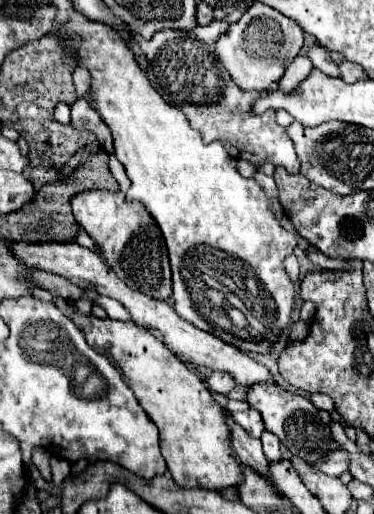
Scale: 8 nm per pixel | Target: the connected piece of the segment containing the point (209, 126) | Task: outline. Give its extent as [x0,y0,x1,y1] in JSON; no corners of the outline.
[133,20,299,174]

